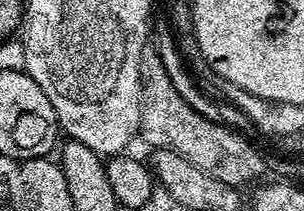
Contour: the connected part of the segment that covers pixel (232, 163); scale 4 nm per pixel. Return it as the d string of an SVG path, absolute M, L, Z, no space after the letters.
M147 44L140 56L139 80L142 85L142 120L140 138L150 145L150 148L171 150L204 168L216 180L224 180L224 184L245 187L245 182L253 178L263 177L266 170L258 156L251 149L251 139L241 138L234 130L221 126L218 120L196 112L192 105L178 92L172 84L168 70L161 56L153 45Z

